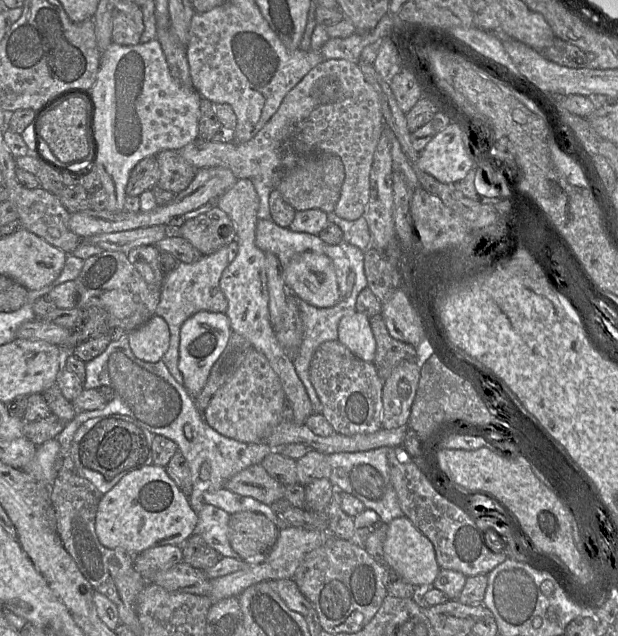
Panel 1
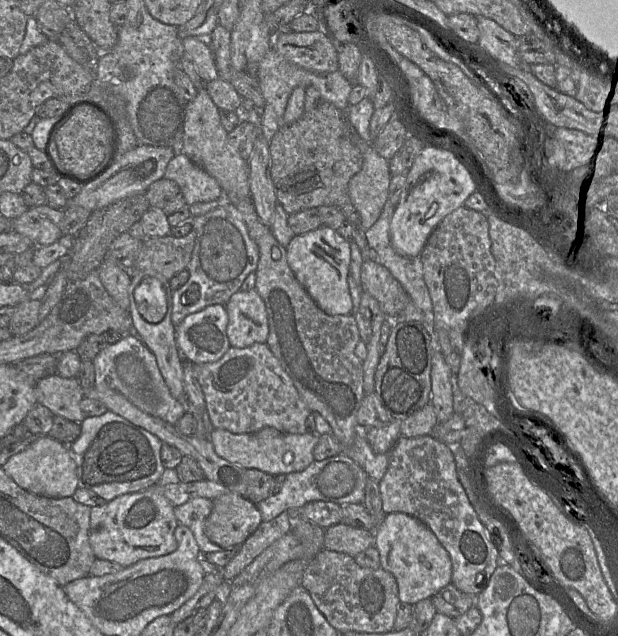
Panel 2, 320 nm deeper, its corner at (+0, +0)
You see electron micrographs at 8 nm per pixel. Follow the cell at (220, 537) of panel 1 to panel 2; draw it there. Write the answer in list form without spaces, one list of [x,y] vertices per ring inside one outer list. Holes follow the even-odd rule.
[[[202,497],[192,498],[183,505],[174,508],[178,524],[184,525],[192,531],[202,555],[223,550],[211,542],[205,534],[205,520],[212,509],[213,501]]]

